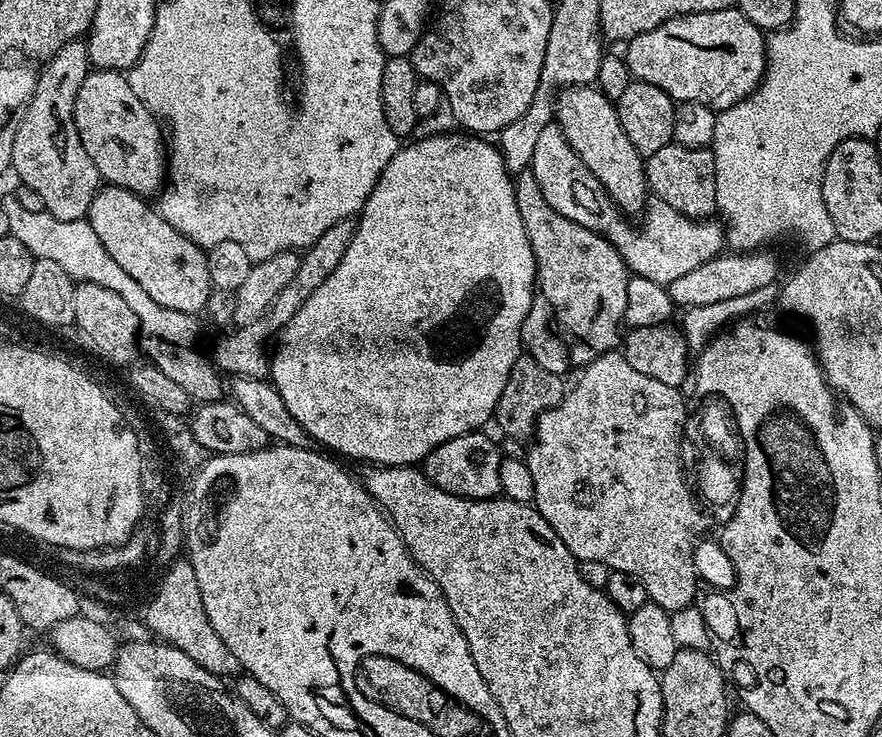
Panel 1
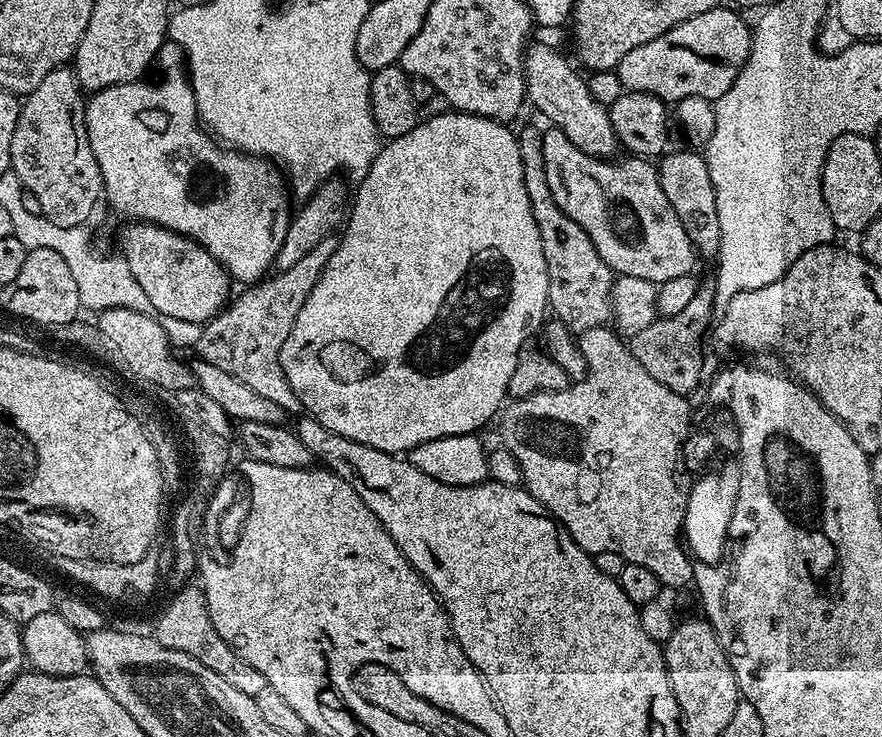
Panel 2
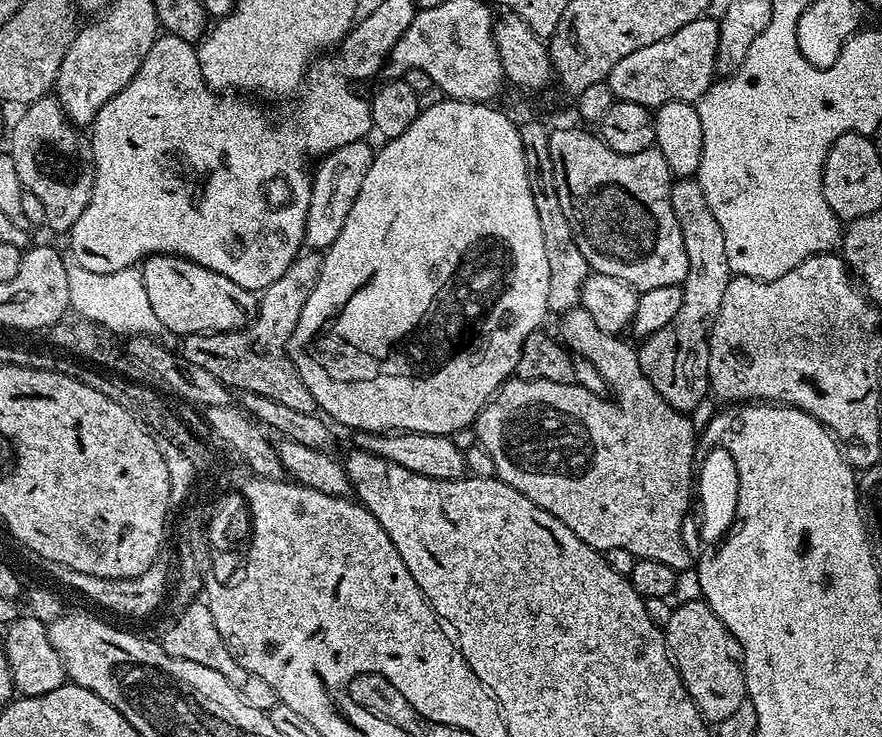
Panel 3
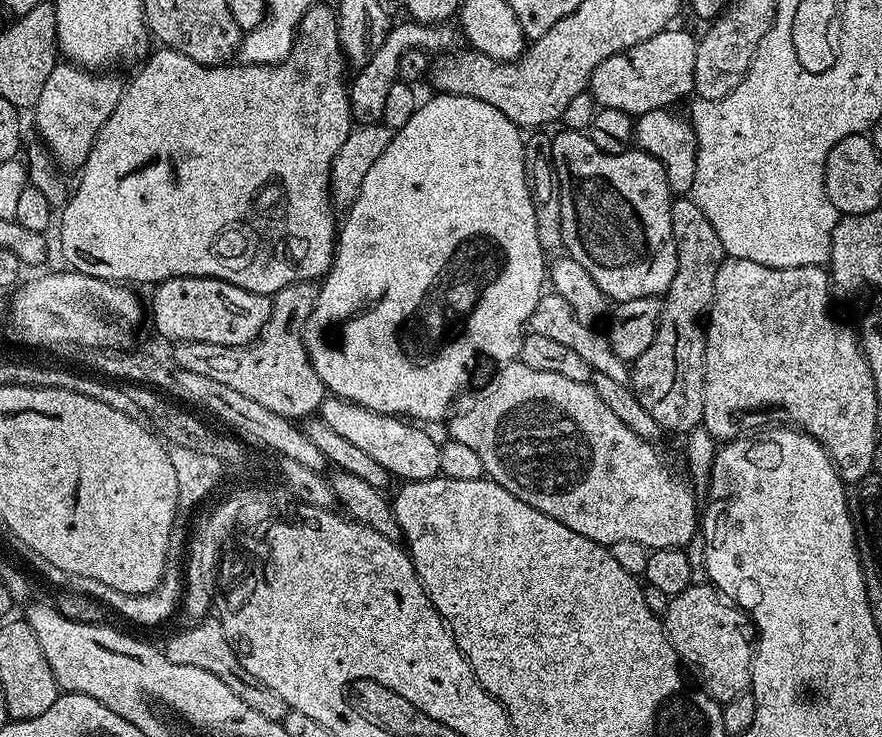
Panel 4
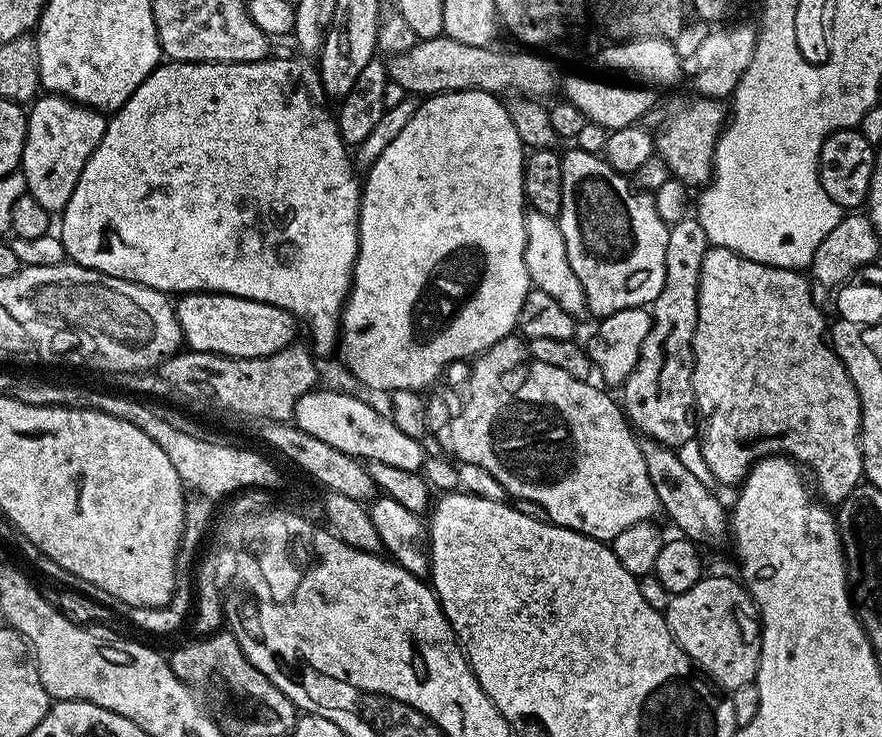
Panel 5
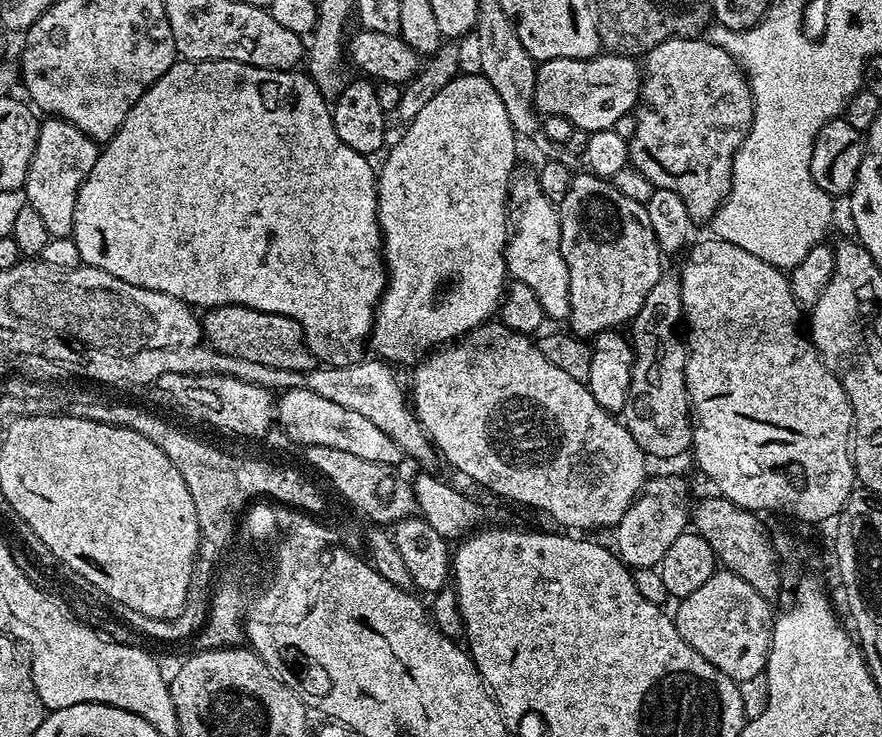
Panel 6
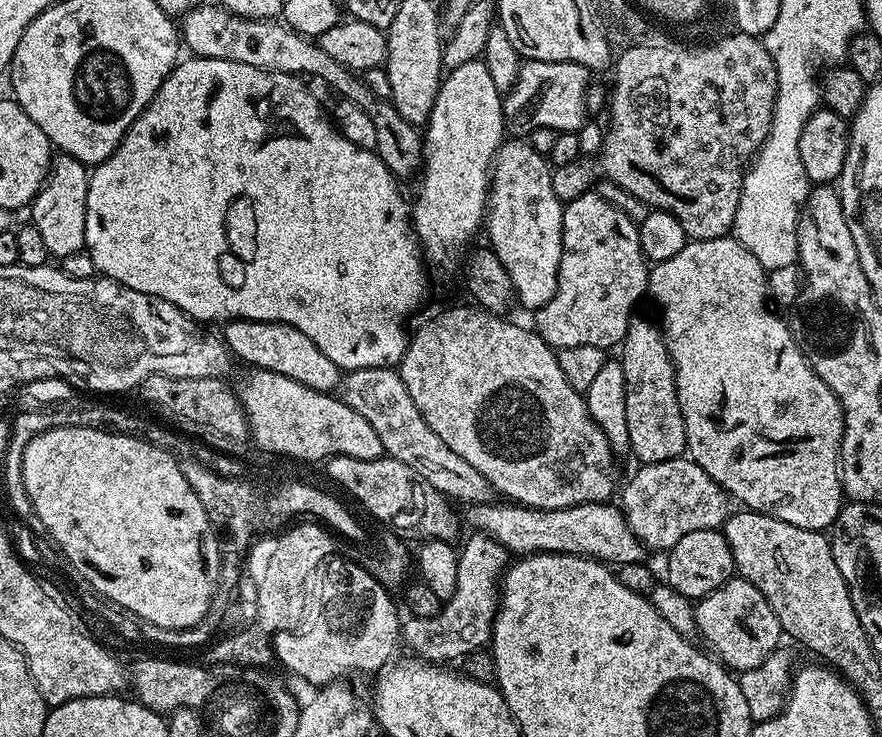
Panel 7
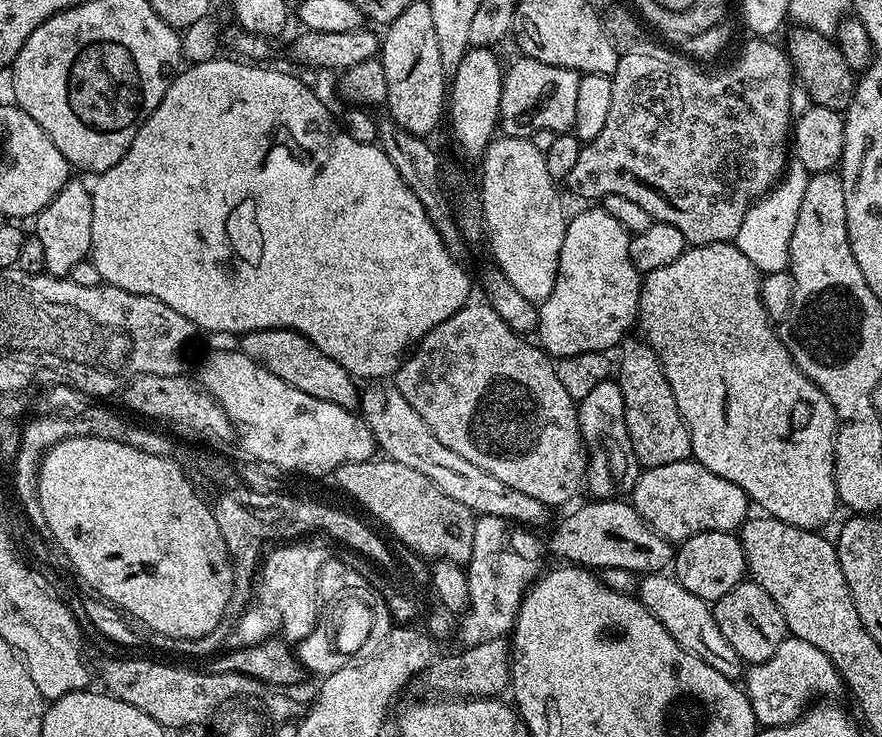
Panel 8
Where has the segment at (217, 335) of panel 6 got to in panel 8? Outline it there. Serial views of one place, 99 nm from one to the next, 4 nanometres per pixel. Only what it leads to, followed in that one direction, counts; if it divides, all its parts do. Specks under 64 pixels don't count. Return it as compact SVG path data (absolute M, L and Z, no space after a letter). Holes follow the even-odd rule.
M267 328L261 332L245 332L239 337L239 340L239 351L244 352L246 358L250 358L254 362L258 362L258 366L270 370L270 374L282 378L282 382L294 386L294 390L302 390L302 394L310 394L310 398L322 398L322 402L334 402L334 406L342 406L349 410L355 409L359 405L362 392L360 388L356 389L357 377L352 376L342 366L338 366L338 362L334 362L334 358L322 354L322 350L318 350L318 346L314 346L314 342L310 342L301 332L295 332L293 328Z

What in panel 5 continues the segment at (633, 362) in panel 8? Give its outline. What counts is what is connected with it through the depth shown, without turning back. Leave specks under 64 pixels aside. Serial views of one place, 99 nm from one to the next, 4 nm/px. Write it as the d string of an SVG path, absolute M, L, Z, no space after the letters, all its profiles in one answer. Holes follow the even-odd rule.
M685 218L671 225L666 242L666 282L662 282L662 294L650 306L652 325L650 334L646 334L646 342L640 347L640 357L630 374L628 381L622 385L624 415L639 433L649 436L673 450L683 449L683 444L693 443L698 432L698 413L694 398L694 330L698 322L698 286L702 274L702 258L706 258L710 245L706 238L706 230L695 218Z

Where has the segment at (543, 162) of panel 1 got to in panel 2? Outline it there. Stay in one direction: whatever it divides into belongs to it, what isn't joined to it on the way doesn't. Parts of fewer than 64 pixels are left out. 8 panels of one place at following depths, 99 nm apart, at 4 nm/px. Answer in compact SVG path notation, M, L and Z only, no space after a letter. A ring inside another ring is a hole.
M549 127L547 131L542 135L542 162L546 182L550 182L550 194L558 207L586 230L590 242L594 242L594 250L602 254L602 262L606 262L613 273L646 278L646 282L659 286L662 282L670 282L670 278L682 278L693 271L692 267L698 263L696 250L690 238L686 238L686 230L682 230L682 222L678 222L678 214L674 214L666 194L662 194L660 173L651 159L629 155L624 158L628 160L613 162L578 150L562 130Z

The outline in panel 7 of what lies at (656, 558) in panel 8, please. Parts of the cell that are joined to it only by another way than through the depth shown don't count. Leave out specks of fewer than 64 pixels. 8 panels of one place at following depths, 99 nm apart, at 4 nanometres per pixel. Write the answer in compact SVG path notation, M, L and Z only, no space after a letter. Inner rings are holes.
M491 502L487 504L471 504L462 512L462 520L481 536L489 536L497 540L509 553L520 556L531 556L537 552L561 552L571 556L590 556L609 566L619 566L626 562L644 560L646 547L635 536L625 520L625 515L615 503L601 502L599 504L576 504L572 508L530 508L527 504L515 502Z

